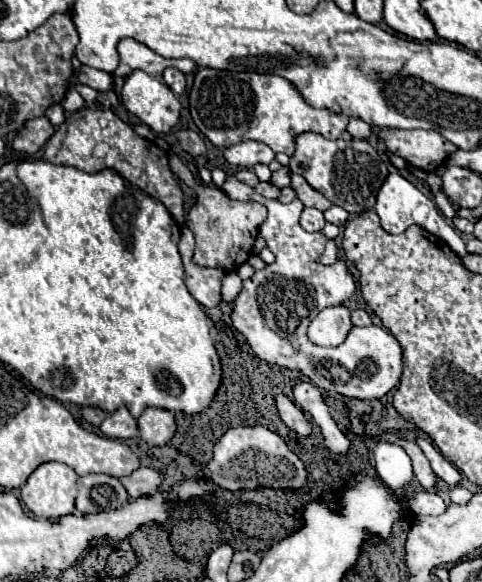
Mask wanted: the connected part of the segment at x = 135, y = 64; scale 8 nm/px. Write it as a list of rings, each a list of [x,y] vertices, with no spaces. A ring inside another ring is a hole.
[[[134,38],[120,40],[118,42],[118,54],[120,54],[120,64],[114,70],[116,78],[126,78],[134,70],[144,70],[150,76],[162,76],[164,68],[168,68],[168,66],[178,68],[184,74],[188,74],[196,68],[196,64],[190,58],[180,58],[180,60],[162,58],[156,52],[152,52],[150,48],[146,48],[144,44],[136,42]]]

